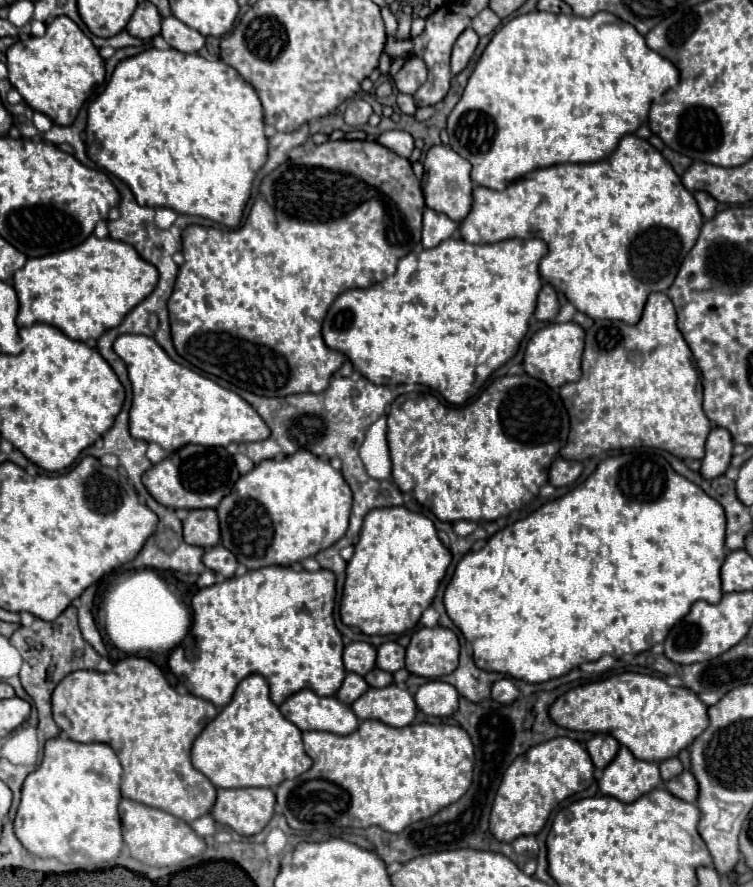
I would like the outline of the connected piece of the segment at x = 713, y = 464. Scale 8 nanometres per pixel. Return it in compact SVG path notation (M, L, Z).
M714 426L706 438L706 456L702 458L702 468L700 468L702 478L710 480L722 476L730 466L732 448L734 442L730 438L730 432Z

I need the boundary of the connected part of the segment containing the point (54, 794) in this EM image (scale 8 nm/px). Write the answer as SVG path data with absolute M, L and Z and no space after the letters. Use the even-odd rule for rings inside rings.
M50 738L44 746L42 764L28 774L22 786L20 806L14 818L14 834L30 854L38 858L58 858L60 862L108 862L122 850L120 820L116 822L116 800L120 802L122 766L108 744L80 744L70 738Z

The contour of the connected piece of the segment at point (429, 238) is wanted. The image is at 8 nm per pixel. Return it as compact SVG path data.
M430 208L424 210L424 228L422 228L422 246L434 248L446 238L450 238L458 230L458 224L450 220L446 214L434 212Z

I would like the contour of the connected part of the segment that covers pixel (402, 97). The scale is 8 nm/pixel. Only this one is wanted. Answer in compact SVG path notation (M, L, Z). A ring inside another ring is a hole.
M398 93L397 106L401 113L406 115L414 115L417 110L413 96L407 94Z

